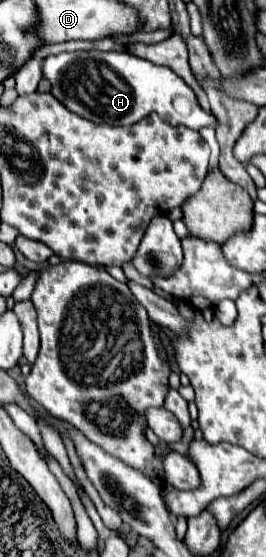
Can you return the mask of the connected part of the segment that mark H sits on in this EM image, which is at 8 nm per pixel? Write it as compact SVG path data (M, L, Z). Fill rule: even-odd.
M78 50L52 54L42 62L42 78L50 82L50 94L70 112L96 124L130 126L140 122L150 112L158 112L158 116L170 126L186 126L190 130L218 126L214 114L200 106L194 90L180 76L176 76L176 72L172 72L168 66L158 66L126 50ZM80 94L88 94L90 100L82 100Z

